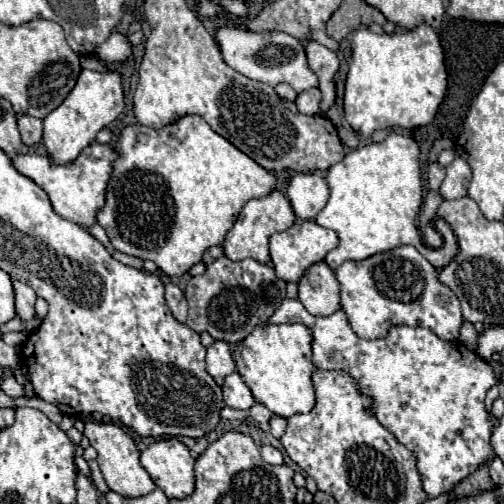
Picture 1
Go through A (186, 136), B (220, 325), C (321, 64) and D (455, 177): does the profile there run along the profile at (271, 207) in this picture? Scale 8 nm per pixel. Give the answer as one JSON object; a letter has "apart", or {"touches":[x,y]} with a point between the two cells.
{"A":{"touches":[241,209]},"B":{"touches":[246,258]},"C":"apart","D":"apart"}

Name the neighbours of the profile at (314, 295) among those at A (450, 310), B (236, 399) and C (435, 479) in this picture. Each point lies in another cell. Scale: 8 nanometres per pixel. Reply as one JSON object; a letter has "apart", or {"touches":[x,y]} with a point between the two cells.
{"A":{"touches":[339,288]},"B":"apart","C":{"touches":[312,313]}}

